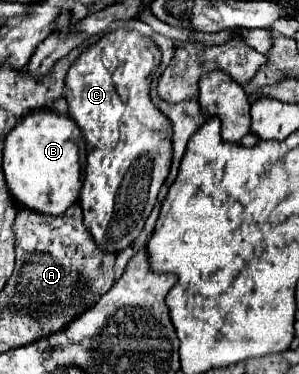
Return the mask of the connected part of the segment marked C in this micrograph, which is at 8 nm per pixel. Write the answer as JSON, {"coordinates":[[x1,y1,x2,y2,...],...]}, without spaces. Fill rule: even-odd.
{"coordinates":[[118,29,118,31,106,33,96,45,92,45,90,49,86,49,74,61,74,65,72,65,72,69,68,71,68,77,66,77,64,97,68,101,68,115,80,127,80,131,84,135,84,141,86,141,86,153,88,153,88,157,86,157,86,171,84,171,84,185,82,185,82,191,80,191,80,207,82,207,86,229,90,231,90,235,96,241,96,245,104,253,120,253,120,251,124,251,126,247,130,247,134,243,134,239,140,235,140,231,142,231,142,227,144,227,144,223,146,223,146,219,148,219,148,215,150,215,150,211,152,211,152,207,156,203,158,191,160,191,160,187,166,181,168,171,170,171,170,161,172,161,172,127,168,125,168,119,150,101,150,77,156,71,158,63,160,63,160,49,156,47,156,43,150,37,144,37,138,31]]}

